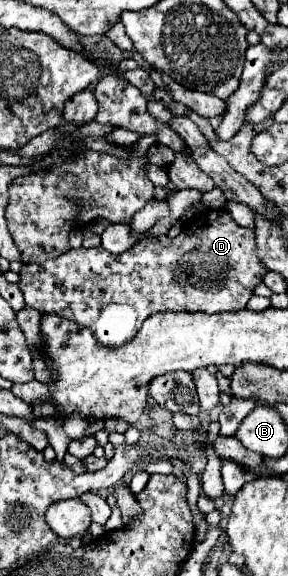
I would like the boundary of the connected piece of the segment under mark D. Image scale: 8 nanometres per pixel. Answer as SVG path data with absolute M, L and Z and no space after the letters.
M225 208L203 212L191 220L179 236L149 236L133 244L127 252L113 256L103 246L69 250L43 264L23 264L19 272L19 288L25 304L39 312L55 312L93 330L95 338L105 346L121 346L135 338L141 324L155 312L187 310L187 312L237 312L247 306L253 288L263 282L265 266L257 258L253 228L239 226Z

